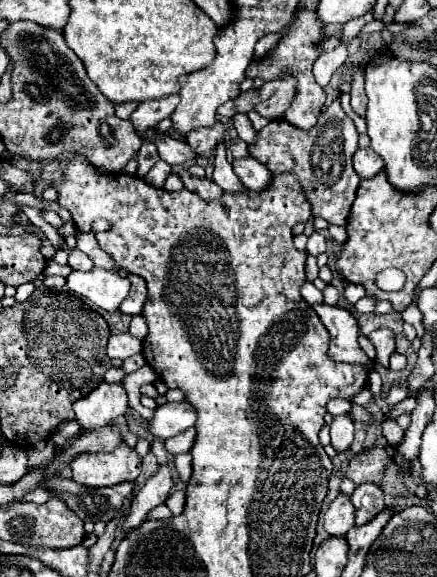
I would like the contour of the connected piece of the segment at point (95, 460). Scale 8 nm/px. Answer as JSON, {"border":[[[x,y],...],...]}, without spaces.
{"border":[[[123,442],[113,452],[79,452],[69,466],[75,482],[101,488],[133,482],[141,474],[141,456]]]}

